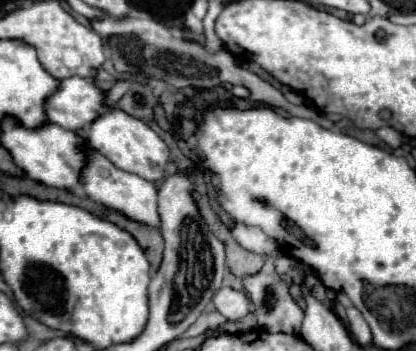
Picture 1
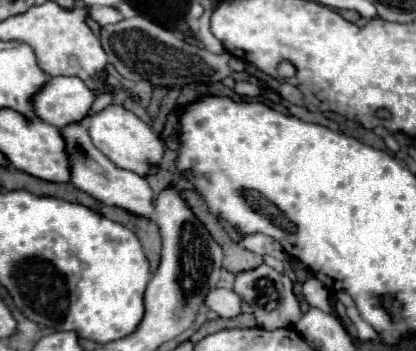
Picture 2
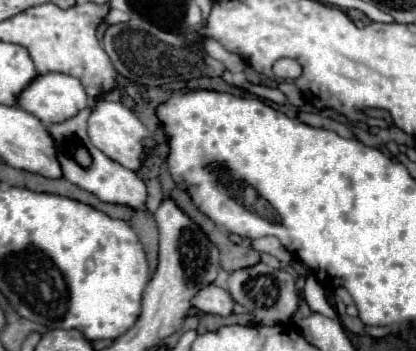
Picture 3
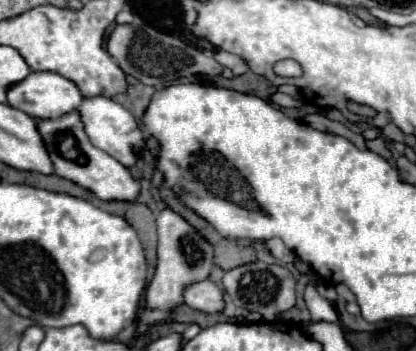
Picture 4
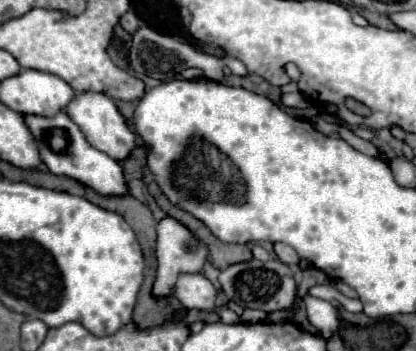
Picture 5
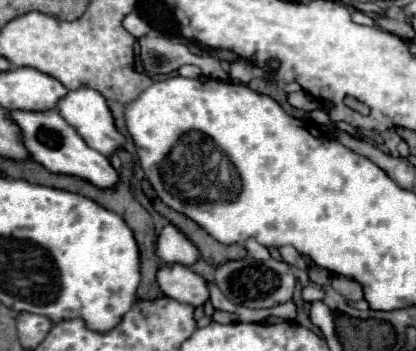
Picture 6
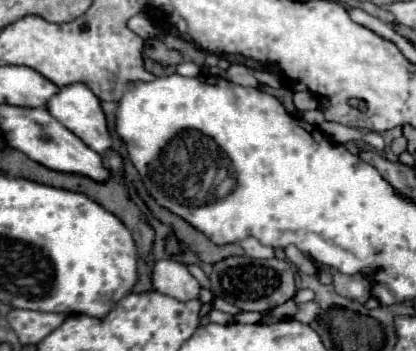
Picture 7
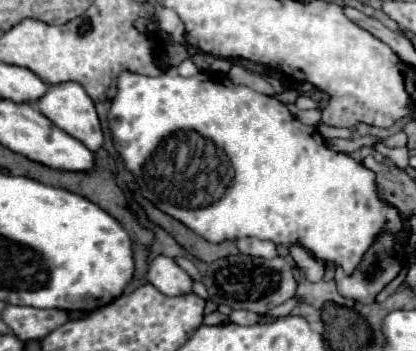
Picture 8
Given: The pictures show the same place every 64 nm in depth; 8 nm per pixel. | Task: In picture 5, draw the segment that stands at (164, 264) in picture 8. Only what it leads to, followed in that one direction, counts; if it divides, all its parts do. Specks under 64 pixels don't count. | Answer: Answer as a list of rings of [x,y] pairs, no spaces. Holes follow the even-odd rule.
[[[180,274],[172,288],[172,294],[188,310],[214,310],[216,288],[200,274]]]

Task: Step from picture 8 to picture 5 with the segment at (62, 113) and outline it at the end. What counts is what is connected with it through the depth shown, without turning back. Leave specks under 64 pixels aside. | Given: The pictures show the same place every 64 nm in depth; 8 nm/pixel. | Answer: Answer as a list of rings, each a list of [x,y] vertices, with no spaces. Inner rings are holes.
[[[82,92],[82,94],[74,94],[74,98],[70,100],[70,104],[66,106],[66,114],[72,118],[72,122],[82,130],[82,134],[86,136],[88,144],[94,146],[96,150],[108,154],[114,160],[124,160],[130,150],[134,148],[134,140],[136,134],[126,126],[122,114],[118,112],[118,108],[114,106],[114,102],[98,92]]]

